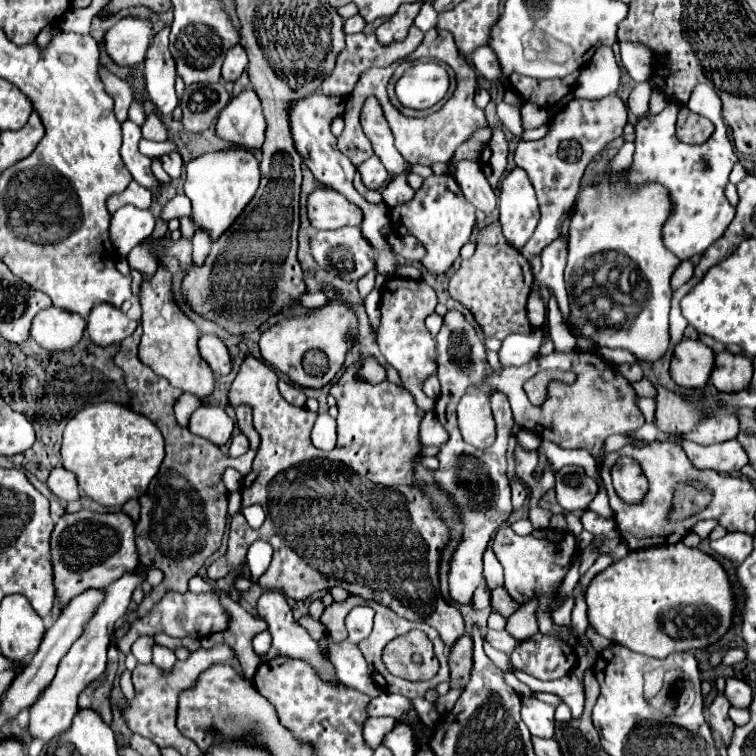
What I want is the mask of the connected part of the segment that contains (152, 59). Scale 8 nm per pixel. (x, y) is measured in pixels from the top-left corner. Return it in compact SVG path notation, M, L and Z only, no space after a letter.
M164 27L154 35L154 41L150 43L144 59L146 91L162 115L170 115L178 105L178 97L174 91L176 65L168 51L168 33L170 27Z

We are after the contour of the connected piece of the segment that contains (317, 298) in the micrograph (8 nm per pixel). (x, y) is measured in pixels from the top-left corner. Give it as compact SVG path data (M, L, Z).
M322 291L305 293L298 300L298 304L304 308L318 308L324 303L326 303L326 295Z

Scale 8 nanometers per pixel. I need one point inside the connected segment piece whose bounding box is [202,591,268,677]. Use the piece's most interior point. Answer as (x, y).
(243, 626)

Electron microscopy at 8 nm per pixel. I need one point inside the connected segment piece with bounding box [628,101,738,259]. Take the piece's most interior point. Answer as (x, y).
(695, 175)

